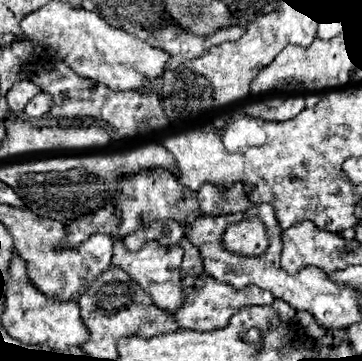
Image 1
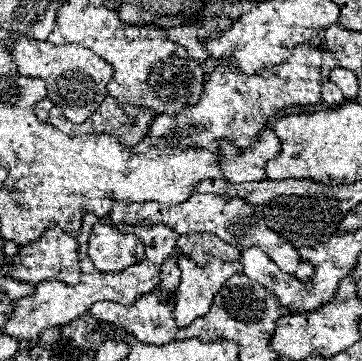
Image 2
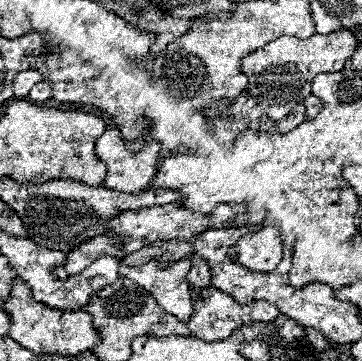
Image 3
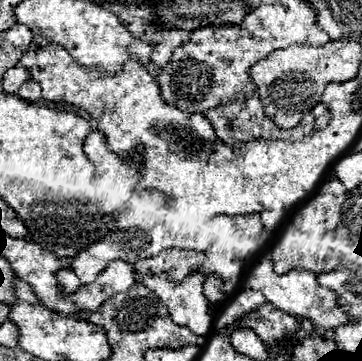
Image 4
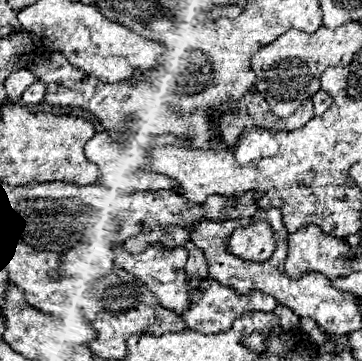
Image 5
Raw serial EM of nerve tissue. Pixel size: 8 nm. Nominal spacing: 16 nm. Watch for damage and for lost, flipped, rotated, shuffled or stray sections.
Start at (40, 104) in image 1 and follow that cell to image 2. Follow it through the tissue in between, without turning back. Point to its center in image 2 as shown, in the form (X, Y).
(332, 95)

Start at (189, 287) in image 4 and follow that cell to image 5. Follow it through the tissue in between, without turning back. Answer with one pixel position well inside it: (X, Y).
(163, 270)

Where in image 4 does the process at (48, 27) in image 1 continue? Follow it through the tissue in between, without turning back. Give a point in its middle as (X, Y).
(95, 38)

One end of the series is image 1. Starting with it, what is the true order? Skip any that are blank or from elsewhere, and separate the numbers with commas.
1, 5, 3, 2, 4

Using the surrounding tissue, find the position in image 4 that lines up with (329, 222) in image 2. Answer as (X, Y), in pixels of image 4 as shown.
(40, 230)

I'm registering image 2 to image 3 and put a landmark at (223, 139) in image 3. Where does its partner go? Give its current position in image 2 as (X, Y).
(132, 143)

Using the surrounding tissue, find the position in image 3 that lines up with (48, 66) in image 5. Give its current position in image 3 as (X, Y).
(57, 65)

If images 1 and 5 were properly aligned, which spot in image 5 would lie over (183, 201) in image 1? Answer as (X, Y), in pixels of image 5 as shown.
(187, 209)

